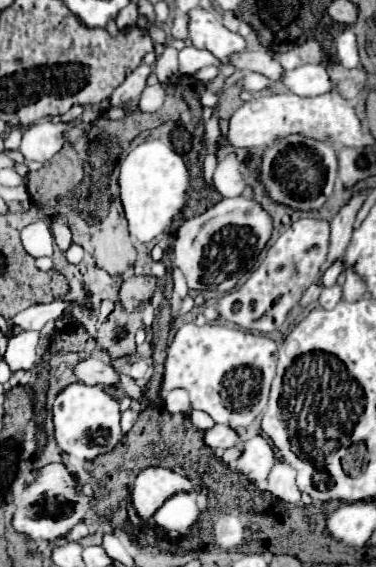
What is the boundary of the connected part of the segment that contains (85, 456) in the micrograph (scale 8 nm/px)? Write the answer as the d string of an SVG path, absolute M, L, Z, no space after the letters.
M75 382L57 396L53 406L57 444L65 454L75 456L79 460L93 460L95 456L113 450L123 438L119 420L121 420L119 402L115 402L105 392L105 386L85 386L83 382Z

